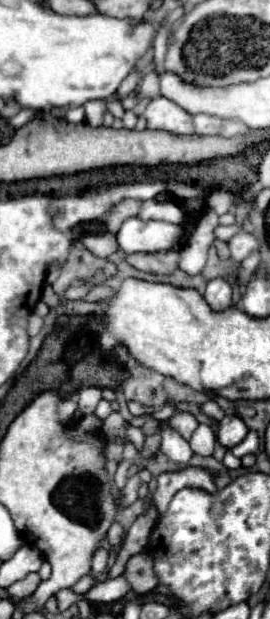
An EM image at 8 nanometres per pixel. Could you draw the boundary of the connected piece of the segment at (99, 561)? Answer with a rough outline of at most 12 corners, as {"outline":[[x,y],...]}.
{"outline":[[100,547],[94,553],[92,575],[104,571],[108,563],[108,551]]}

